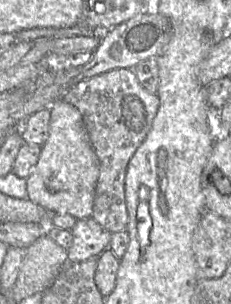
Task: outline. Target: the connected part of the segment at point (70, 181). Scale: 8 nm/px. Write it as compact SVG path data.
M62 99L49 109L49 137L41 147L36 166L26 179L28 199L51 214L68 214L76 220L91 218L100 163L83 118L76 107Z

